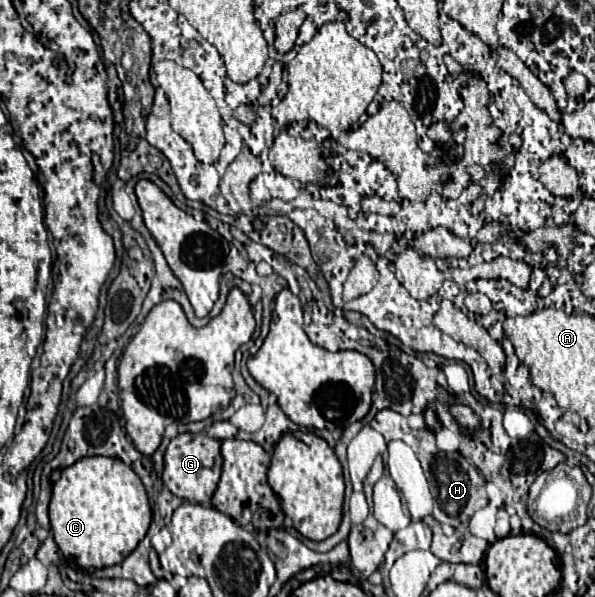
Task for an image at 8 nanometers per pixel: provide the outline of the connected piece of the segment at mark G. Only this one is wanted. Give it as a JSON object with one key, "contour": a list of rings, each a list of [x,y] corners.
{"contour":[[[178,434],[174,440],[170,440],[166,454],[164,454],[164,486],[182,500],[196,500],[198,504],[210,504],[212,494],[220,482],[222,474],[222,454],[220,454],[220,442],[200,434]]]}

